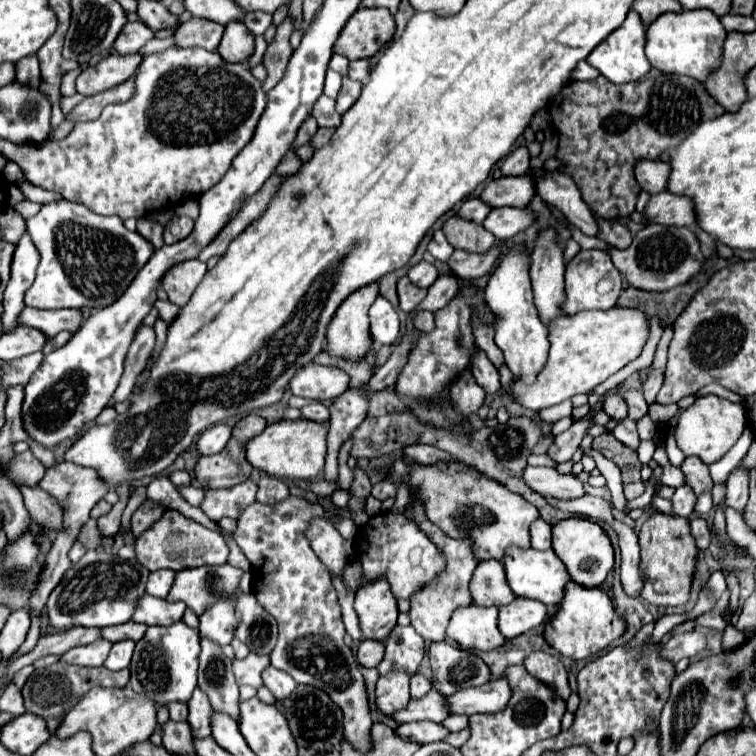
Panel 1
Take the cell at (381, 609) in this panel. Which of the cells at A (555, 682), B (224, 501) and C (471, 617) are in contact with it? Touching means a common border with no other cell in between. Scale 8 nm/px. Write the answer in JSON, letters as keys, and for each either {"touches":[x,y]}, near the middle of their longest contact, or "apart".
{"A":"apart","B":"apart","C":"apart"}

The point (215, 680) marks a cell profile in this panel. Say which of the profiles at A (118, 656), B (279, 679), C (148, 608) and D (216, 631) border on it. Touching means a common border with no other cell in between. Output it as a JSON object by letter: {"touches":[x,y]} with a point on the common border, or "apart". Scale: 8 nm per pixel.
{"A":"apart","B":"apart","C":"apart","D":{"touches":[211,641]}}

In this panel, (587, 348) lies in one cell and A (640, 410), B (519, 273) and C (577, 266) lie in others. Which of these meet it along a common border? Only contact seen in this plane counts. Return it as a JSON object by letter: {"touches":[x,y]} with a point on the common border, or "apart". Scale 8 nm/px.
{"A":"apart","B":{"touches":[544,364]},"C":{"touches":[591,310]}}

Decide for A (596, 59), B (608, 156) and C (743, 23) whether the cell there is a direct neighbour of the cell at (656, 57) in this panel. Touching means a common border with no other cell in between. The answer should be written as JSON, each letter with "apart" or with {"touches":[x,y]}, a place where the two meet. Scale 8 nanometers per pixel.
{"A":{"touches":[644,48]},"B":{"touches":[676,73]},"C":{"touches":[722,26]}}

